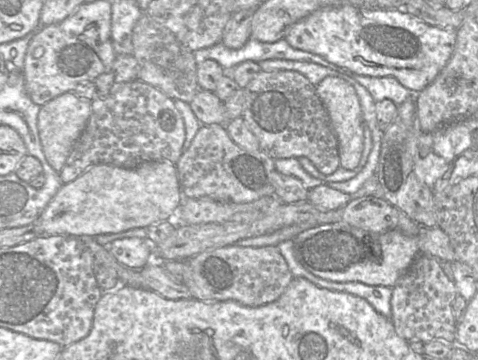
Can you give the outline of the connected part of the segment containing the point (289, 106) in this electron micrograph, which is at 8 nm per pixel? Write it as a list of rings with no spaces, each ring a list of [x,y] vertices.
[[[290,70],[260,71],[243,88],[241,117],[256,136],[260,150],[272,159],[307,157],[325,175],[340,166],[338,139],[316,87],[301,73]]]

